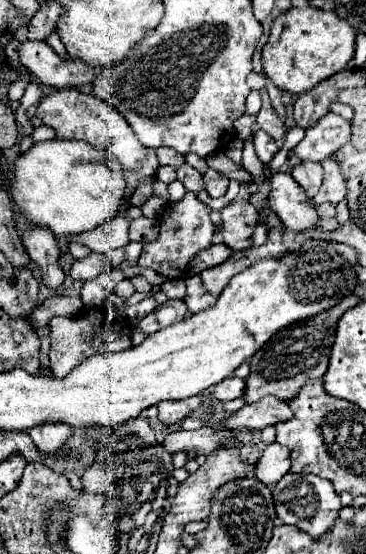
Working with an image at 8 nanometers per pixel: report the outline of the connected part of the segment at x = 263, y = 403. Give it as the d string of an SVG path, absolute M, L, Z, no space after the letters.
M268 396L256 404L246 404L242 410L232 414L224 422L224 426L230 430L262 430L266 426L276 426L278 422L286 420L292 420L290 406L276 396Z

